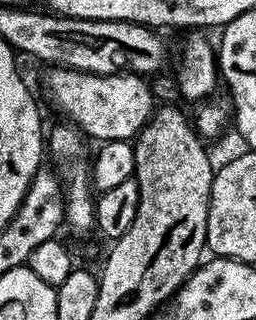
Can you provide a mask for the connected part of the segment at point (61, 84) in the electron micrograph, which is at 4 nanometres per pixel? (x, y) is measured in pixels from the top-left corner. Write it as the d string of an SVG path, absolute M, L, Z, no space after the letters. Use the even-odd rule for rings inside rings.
M55 66L45 71L46 79L42 86L46 89L46 98L62 114L67 114L69 121L82 131L87 139L101 144L112 140L131 141L150 120L156 109L156 99L149 90L148 81L143 75L123 72L120 74L93 74L83 70L69 70L67 66Z

